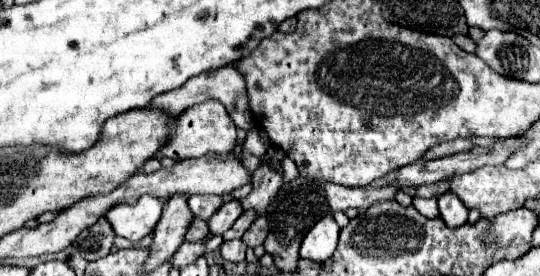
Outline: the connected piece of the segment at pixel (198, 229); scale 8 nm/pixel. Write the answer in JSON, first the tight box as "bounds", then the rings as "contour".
{"bounds":[184,218,208,242],"contour":[[[194,218],[188,232],[186,232],[186,236],[184,236],[184,240],[186,242],[204,242],[206,238],[208,238],[208,224],[204,220]]]}

